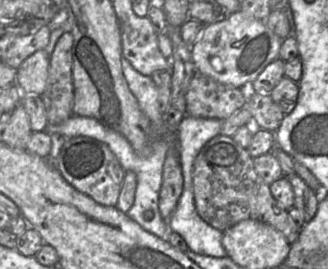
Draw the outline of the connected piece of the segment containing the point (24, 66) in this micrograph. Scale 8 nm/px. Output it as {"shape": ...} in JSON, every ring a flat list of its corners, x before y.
{"shape":[[43,49,23,61,17,69,16,86,22,94,42,96,47,85,50,55]]}

